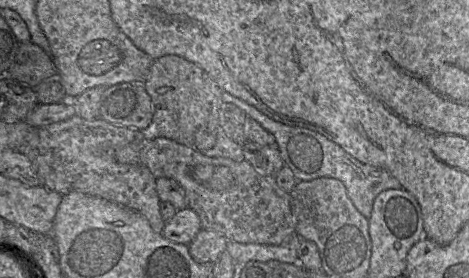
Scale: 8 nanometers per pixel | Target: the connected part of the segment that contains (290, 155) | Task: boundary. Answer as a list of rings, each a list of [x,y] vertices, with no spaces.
[[[226,91],[222,92],[222,100],[240,108],[247,116],[256,120],[264,129],[274,135],[276,147],[280,151],[284,165],[291,169],[297,181],[311,181],[320,177],[340,180],[355,208],[367,219],[371,216],[373,202],[379,193],[388,189],[402,189],[400,182],[388,171],[359,162],[338,144],[318,132],[276,121]]]

